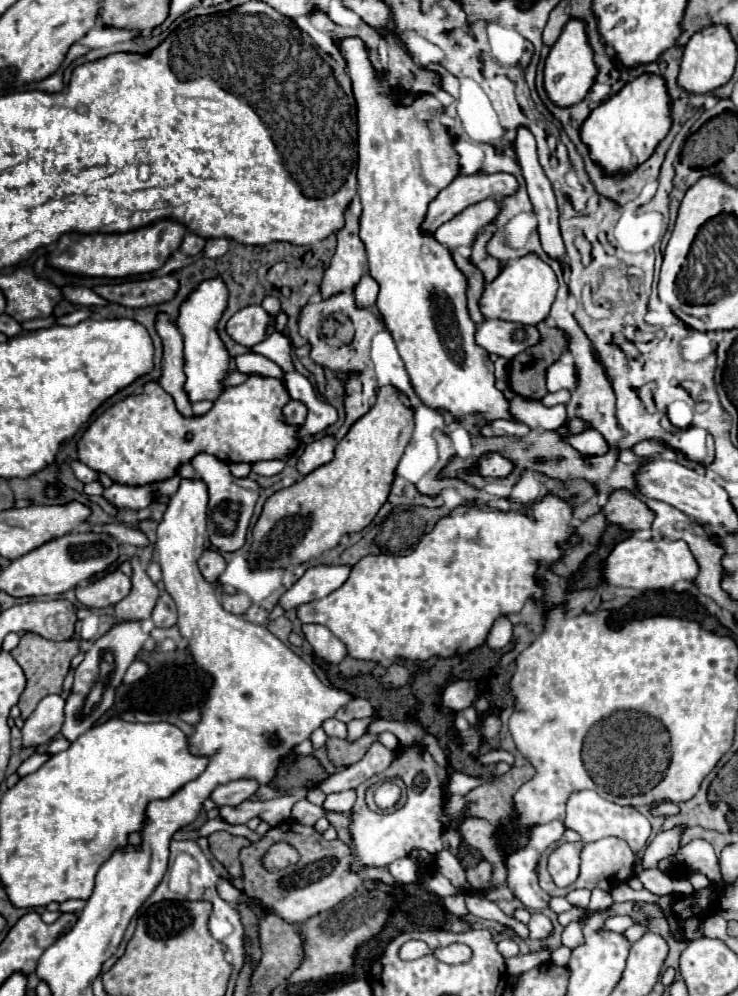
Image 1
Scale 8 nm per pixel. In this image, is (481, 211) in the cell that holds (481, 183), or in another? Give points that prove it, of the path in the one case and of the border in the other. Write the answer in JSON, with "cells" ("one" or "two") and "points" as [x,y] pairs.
{"cells":"two","points":[[433,235],[444,222],[449,222],[458,212],[462,212],[468,206],[488,198],[498,201]]}

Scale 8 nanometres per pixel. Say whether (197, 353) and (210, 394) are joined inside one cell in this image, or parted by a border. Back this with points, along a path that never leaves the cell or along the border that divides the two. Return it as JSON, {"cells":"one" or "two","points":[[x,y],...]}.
{"cells":"one","points":[[205,373]]}

